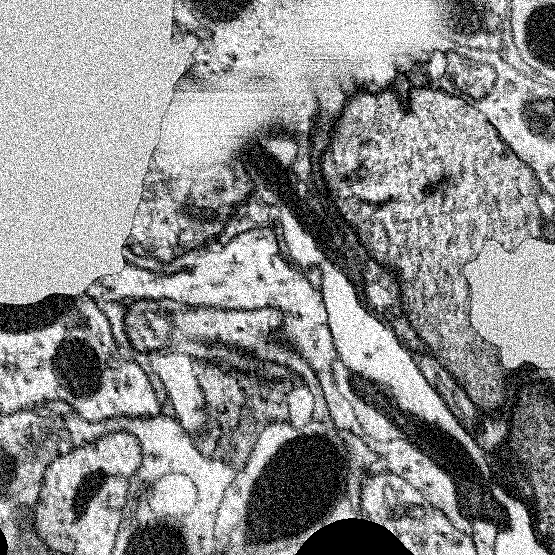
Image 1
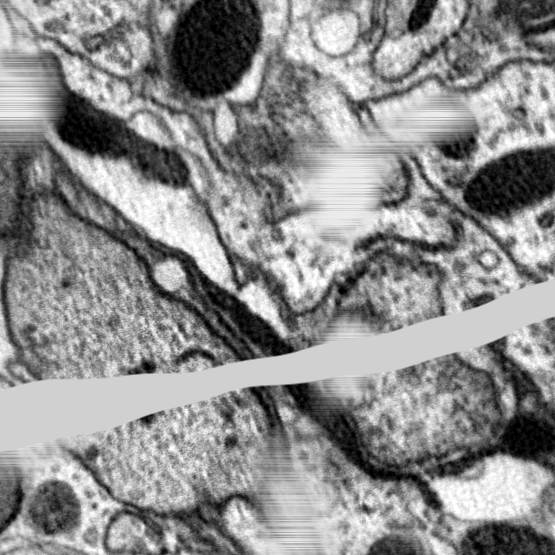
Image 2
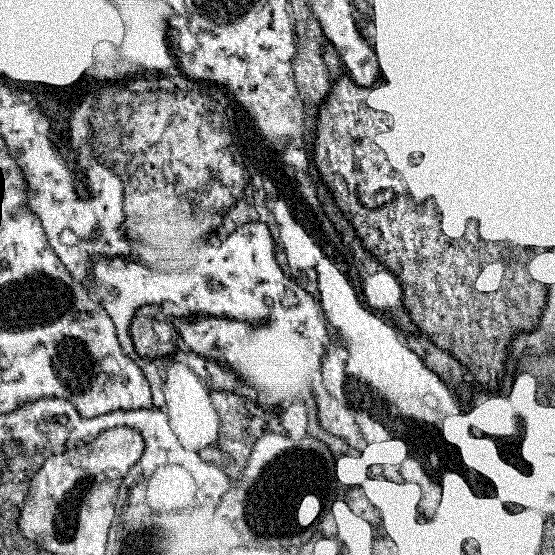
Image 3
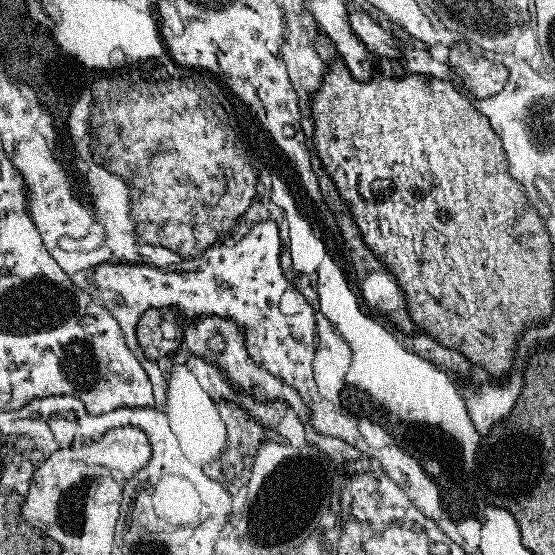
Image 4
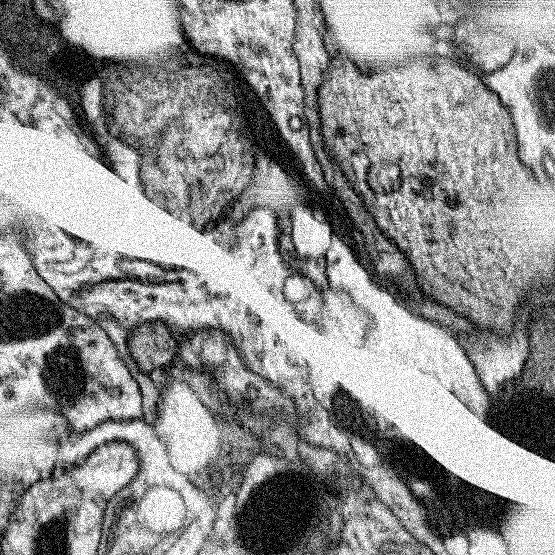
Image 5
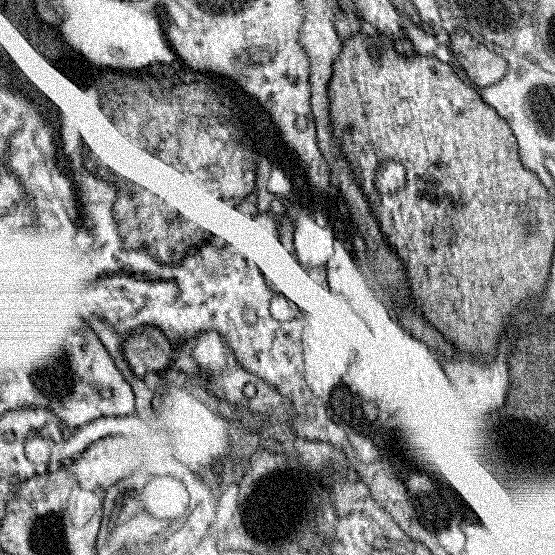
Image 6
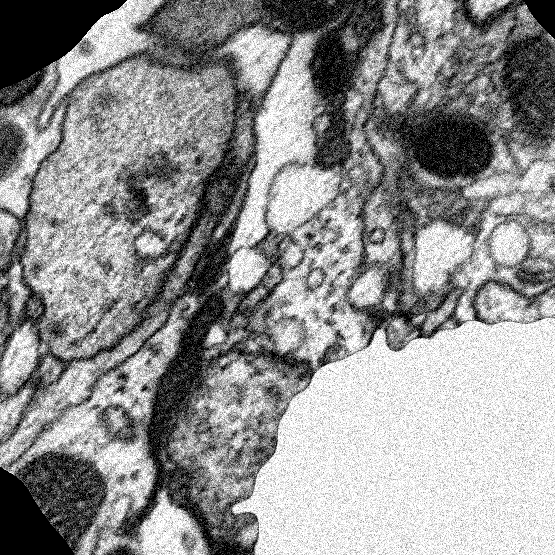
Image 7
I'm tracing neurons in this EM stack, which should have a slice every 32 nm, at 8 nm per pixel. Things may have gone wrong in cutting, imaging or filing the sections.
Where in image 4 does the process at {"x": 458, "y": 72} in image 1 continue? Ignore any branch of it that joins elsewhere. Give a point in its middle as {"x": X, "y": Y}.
{"x": 485, "y": 79}

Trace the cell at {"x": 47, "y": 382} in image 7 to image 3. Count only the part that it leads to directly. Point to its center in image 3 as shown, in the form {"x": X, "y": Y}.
{"x": 334, "y": 63}

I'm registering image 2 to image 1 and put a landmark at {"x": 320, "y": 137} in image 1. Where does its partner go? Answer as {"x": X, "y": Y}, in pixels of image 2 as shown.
{"x": 275, "y": 443}

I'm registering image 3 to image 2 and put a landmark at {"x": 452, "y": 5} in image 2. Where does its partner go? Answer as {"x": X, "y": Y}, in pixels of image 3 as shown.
{"x": 50, "y": 485}

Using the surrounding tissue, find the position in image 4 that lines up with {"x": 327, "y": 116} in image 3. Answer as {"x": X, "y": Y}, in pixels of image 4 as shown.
{"x": 325, "y": 111}

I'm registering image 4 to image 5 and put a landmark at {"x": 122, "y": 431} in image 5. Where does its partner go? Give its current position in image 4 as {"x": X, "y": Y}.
{"x": 135, "y": 416}

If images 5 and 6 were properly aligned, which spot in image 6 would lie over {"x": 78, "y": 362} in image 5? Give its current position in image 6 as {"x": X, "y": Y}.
{"x": 67, "y": 366}

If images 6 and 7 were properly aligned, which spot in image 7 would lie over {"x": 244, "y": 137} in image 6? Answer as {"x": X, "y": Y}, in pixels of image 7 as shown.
{"x": 193, "y": 387}

